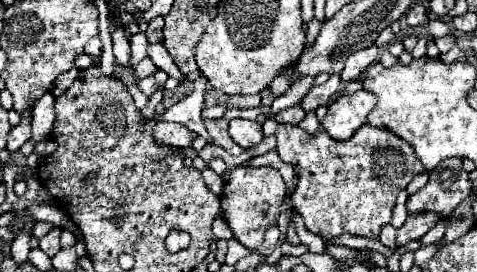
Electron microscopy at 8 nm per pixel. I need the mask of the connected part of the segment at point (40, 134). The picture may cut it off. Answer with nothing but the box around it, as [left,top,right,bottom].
[21,92,53,156]

